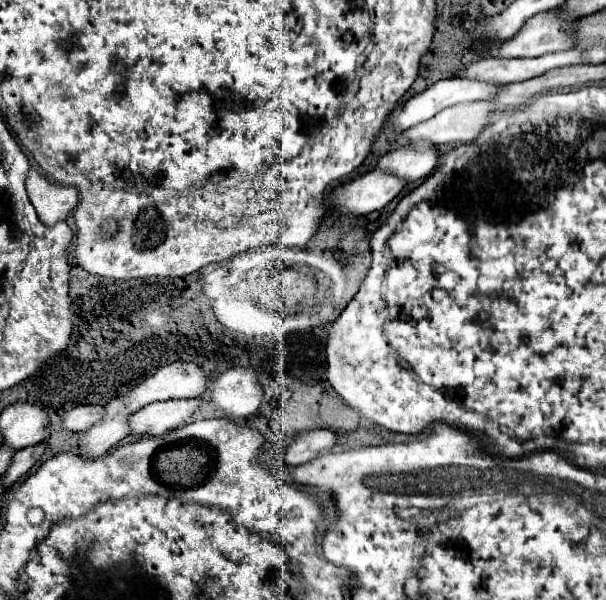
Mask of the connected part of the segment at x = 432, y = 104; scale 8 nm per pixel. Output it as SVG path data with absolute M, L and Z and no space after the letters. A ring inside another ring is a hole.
M450 78L450 80L438 80L436 84L432 84L430 88L426 88L424 92L416 94L414 98L410 98L408 102L404 102L402 106L394 108L388 124L394 126L396 130L406 130L412 128L428 118L432 118L434 114L438 114L444 108L450 108L454 104L462 104L462 102L474 102L474 100L488 100L492 96L496 96L500 90L504 88L504 84L492 84L492 82L480 82L480 80L470 80L470 78Z

